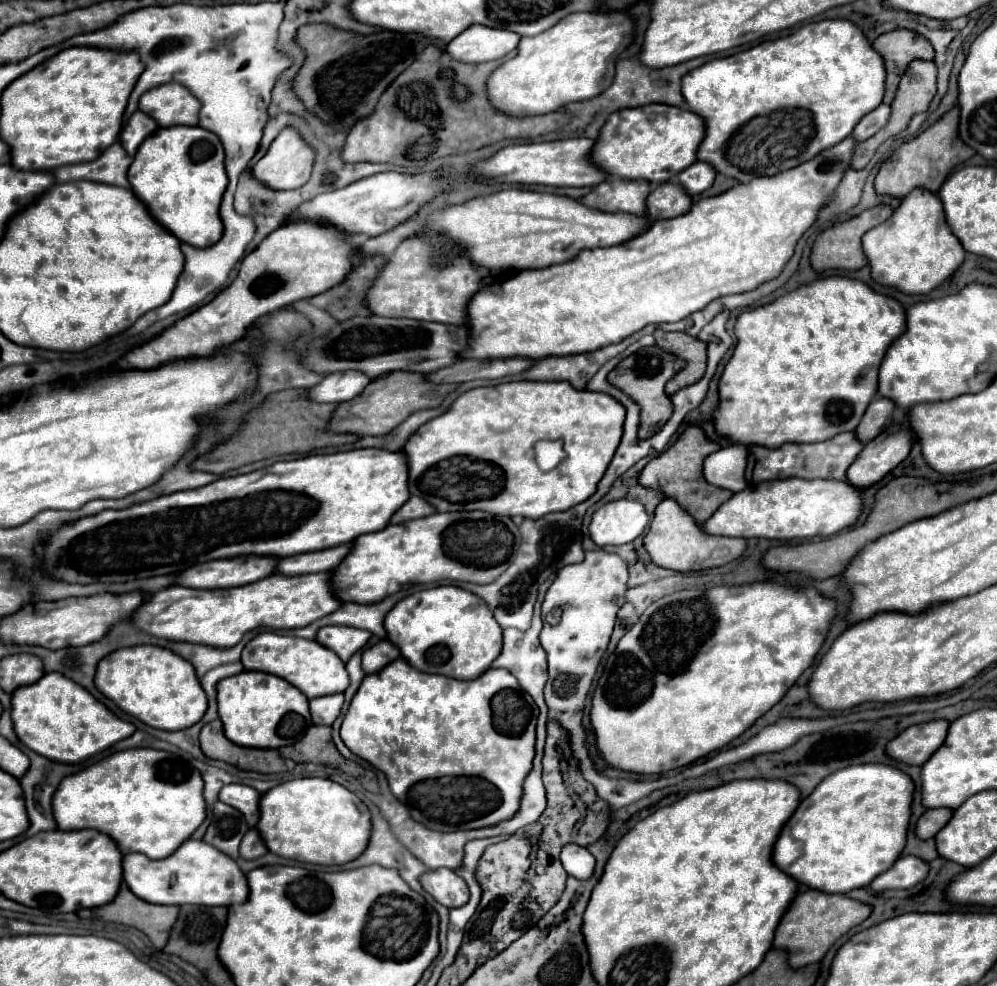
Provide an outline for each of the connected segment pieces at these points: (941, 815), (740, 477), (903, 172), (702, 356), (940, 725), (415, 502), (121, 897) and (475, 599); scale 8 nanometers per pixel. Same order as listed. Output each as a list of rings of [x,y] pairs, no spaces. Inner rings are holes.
[[[931,808],[931,810],[927,810],[917,822],[917,828],[915,828],[917,836],[923,838],[923,840],[933,838],[951,820],[951,816],[953,816],[953,810],[949,810],[949,808],[935,808],[935,810]]]
[[[727,446],[707,456],[703,472],[707,482],[711,482],[713,486],[739,492],[747,488],[745,466],[747,466],[747,450]]]
[[[953,106],[947,114],[943,114],[935,124],[931,124],[925,132],[915,136],[913,140],[901,144],[879,168],[879,174],[875,178],[875,190],[879,194],[891,194],[897,198],[903,198],[913,188],[929,188],[937,192],[941,184],[945,182],[947,174],[967,162],[971,156],[975,156],[973,148],[967,148],[967,144],[959,138],[959,106]]]
[[[655,330],[653,336],[659,348],[663,348],[665,352],[673,352],[675,356],[681,356],[681,360],[685,360],[685,368],[667,382],[665,386],[667,396],[673,396],[677,390],[685,388],[687,384],[701,380],[701,376],[705,374],[705,366],[707,366],[707,344],[705,342],[693,336],[687,336],[683,332]]]
[[[931,720],[925,724],[909,726],[889,742],[887,754],[905,764],[921,766],[941,746],[945,728],[949,728],[949,720]]]
[[[411,496],[393,516],[391,516],[391,522],[389,524],[401,524],[401,522],[407,522],[407,520],[413,520],[413,518],[423,518],[423,516],[429,516],[433,514],[435,508],[429,506],[425,500],[417,498],[417,496]]]
[[[123,882],[117,898],[99,908],[99,914],[107,922],[119,922],[145,932],[157,948],[165,948],[173,920],[177,920],[177,906],[159,906],[143,902],[133,896],[131,888]]]
[[[437,586],[405,596],[387,612],[385,630],[387,640],[401,650],[403,658],[409,660],[413,668],[427,674],[453,676],[457,680],[471,680],[481,676],[481,672],[485,672],[501,652],[501,626],[495,622],[487,604],[479,596],[457,586]]]

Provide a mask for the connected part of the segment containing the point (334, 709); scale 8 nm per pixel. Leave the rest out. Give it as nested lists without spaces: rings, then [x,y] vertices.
[[[333,694],[333,696],[313,698],[313,700],[309,702],[313,724],[331,726],[333,720],[339,716],[341,706],[343,706],[343,694]]]

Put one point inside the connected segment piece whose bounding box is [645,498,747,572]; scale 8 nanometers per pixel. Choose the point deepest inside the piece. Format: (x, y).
(675, 540)

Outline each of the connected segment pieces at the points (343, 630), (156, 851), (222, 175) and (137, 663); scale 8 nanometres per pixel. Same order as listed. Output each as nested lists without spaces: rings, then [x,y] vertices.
[[[325,626],[317,632],[317,642],[331,648],[343,662],[347,662],[367,644],[369,636],[369,632],[351,626]]]
[[[131,748],[65,776],[53,796],[53,816],[59,830],[93,828],[113,838],[123,854],[141,852],[161,860],[203,824],[203,786],[201,772],[187,760],[163,750]]]
[[[169,126],[159,128],[153,136],[147,136],[141,148],[135,154],[135,160],[129,168],[131,190],[137,198],[147,206],[151,216],[163,224],[171,234],[175,234],[181,242],[187,242],[195,248],[213,246],[223,232],[223,222],[219,218],[221,196],[227,188],[227,172],[225,172],[225,156],[221,140],[199,126]]]
[[[133,646],[111,652],[97,666],[97,690],[123,712],[159,730],[183,730],[199,722],[207,710],[207,696],[195,678],[193,666],[159,646]]]

